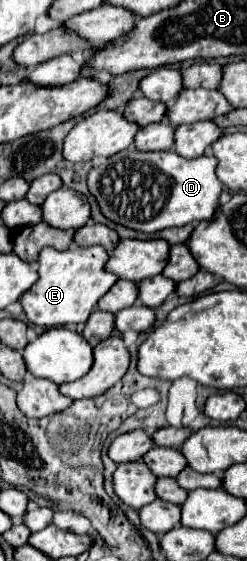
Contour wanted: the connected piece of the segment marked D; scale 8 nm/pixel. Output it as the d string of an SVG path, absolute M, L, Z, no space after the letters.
M135 148L99 160L89 172L87 184L97 198L101 212L127 228L139 232L157 232L171 226L197 224L211 220L219 208L223 184L215 174L217 158L207 154L201 158L183 158L177 152L141 152Z

